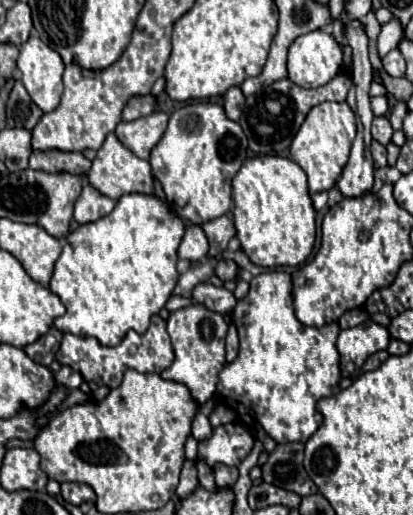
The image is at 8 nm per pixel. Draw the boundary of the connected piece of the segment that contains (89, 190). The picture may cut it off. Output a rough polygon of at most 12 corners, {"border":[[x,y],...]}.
{"border":[[84,182],[74,220],[96,222],[108,216],[116,200]]}

